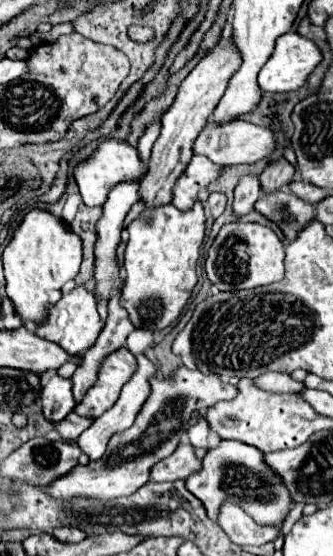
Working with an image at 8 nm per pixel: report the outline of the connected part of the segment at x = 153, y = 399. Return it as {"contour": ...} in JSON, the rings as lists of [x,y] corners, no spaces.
{"contour":[[[179,367],[175,371],[173,381],[165,381],[159,377],[151,379],[151,395],[139,411],[135,425],[111,437],[103,459],[99,459],[97,463],[87,463],[85,467],[75,465],[67,475],[47,485],[47,495],[65,503],[71,503],[71,499],[81,497],[117,499],[133,495],[149,481],[149,469],[177,449],[179,435],[187,429],[187,421],[195,409],[211,407],[223,399],[233,399],[237,393],[237,385],[223,383],[217,375],[203,375],[199,369],[187,367]]]}

